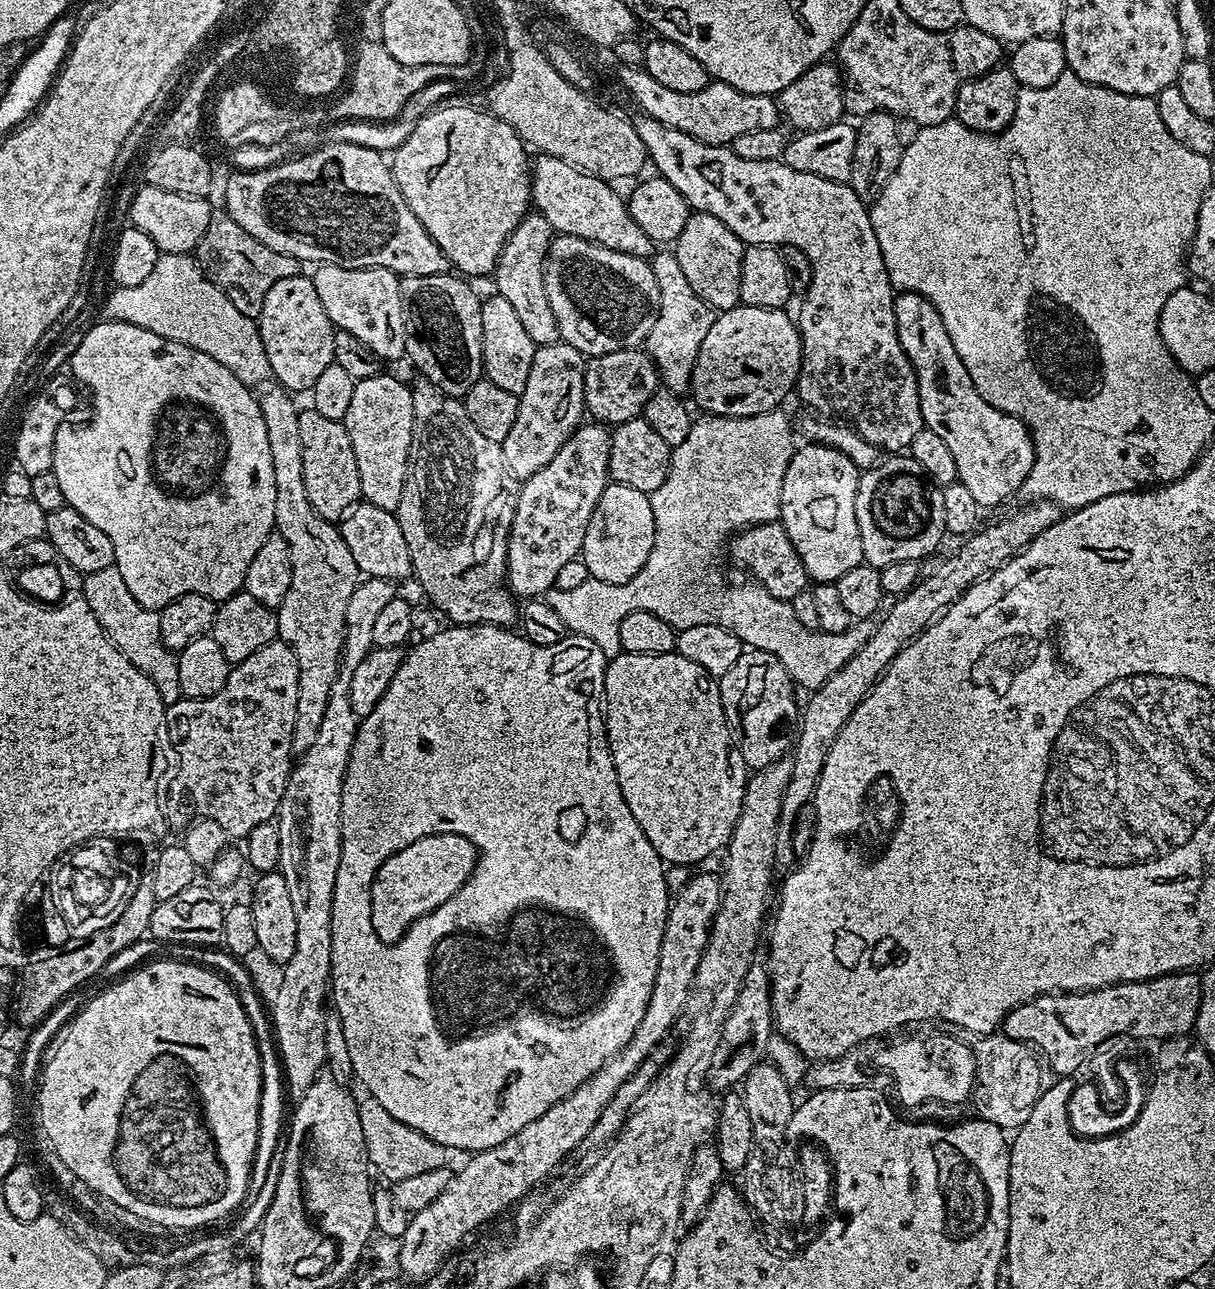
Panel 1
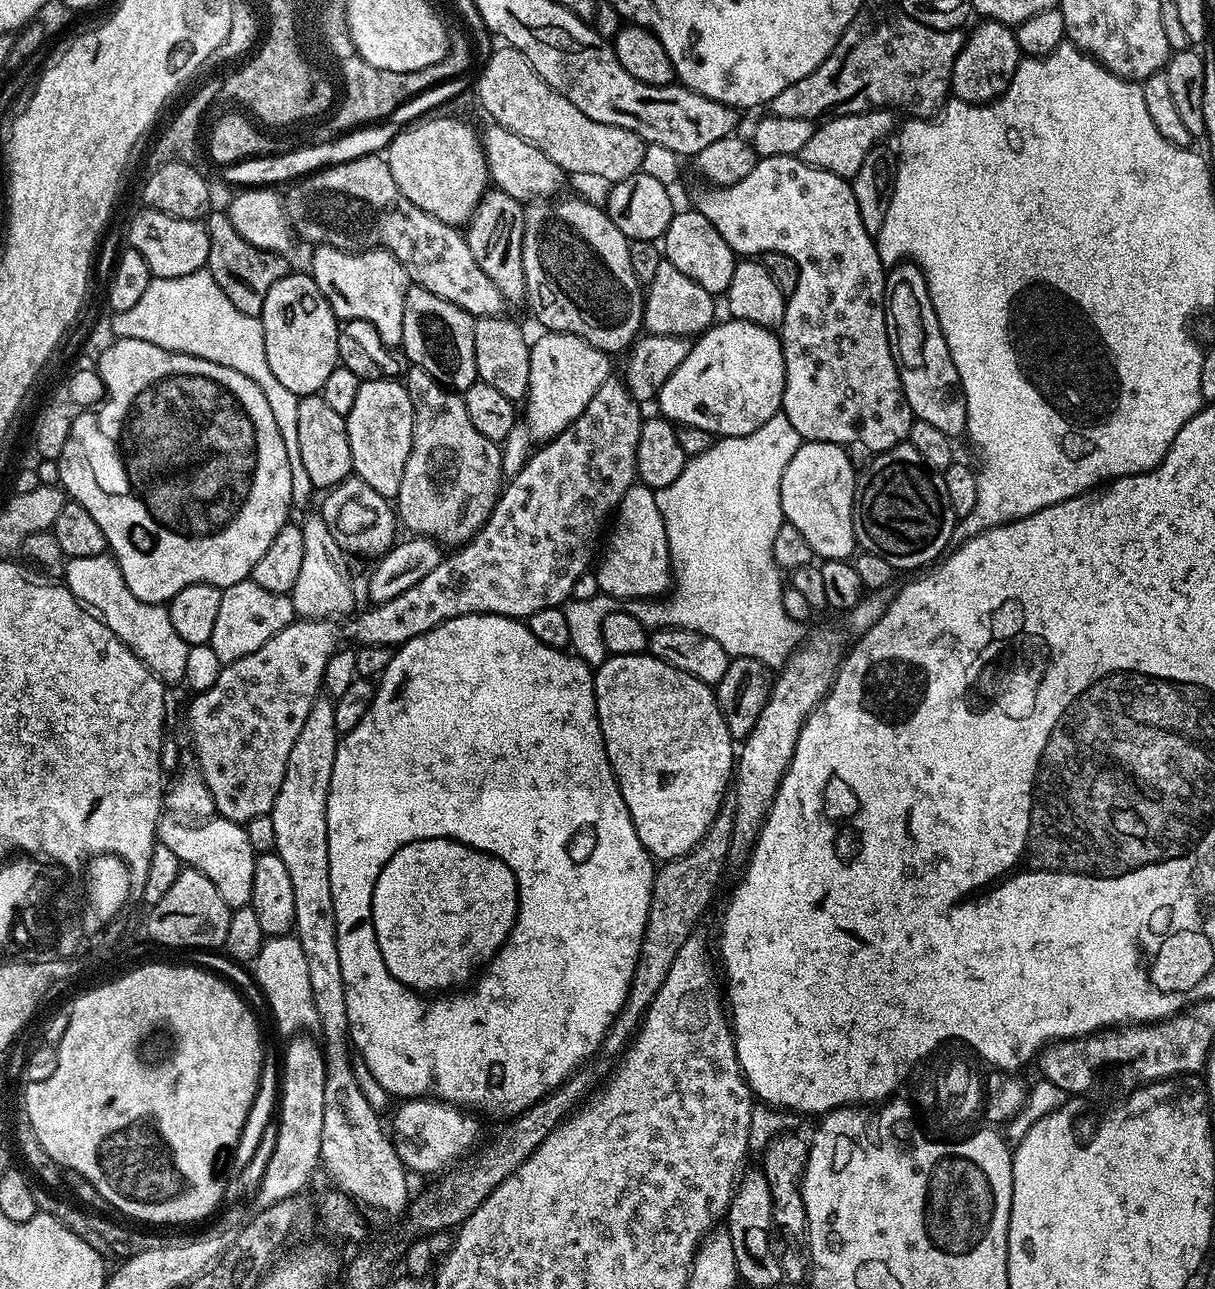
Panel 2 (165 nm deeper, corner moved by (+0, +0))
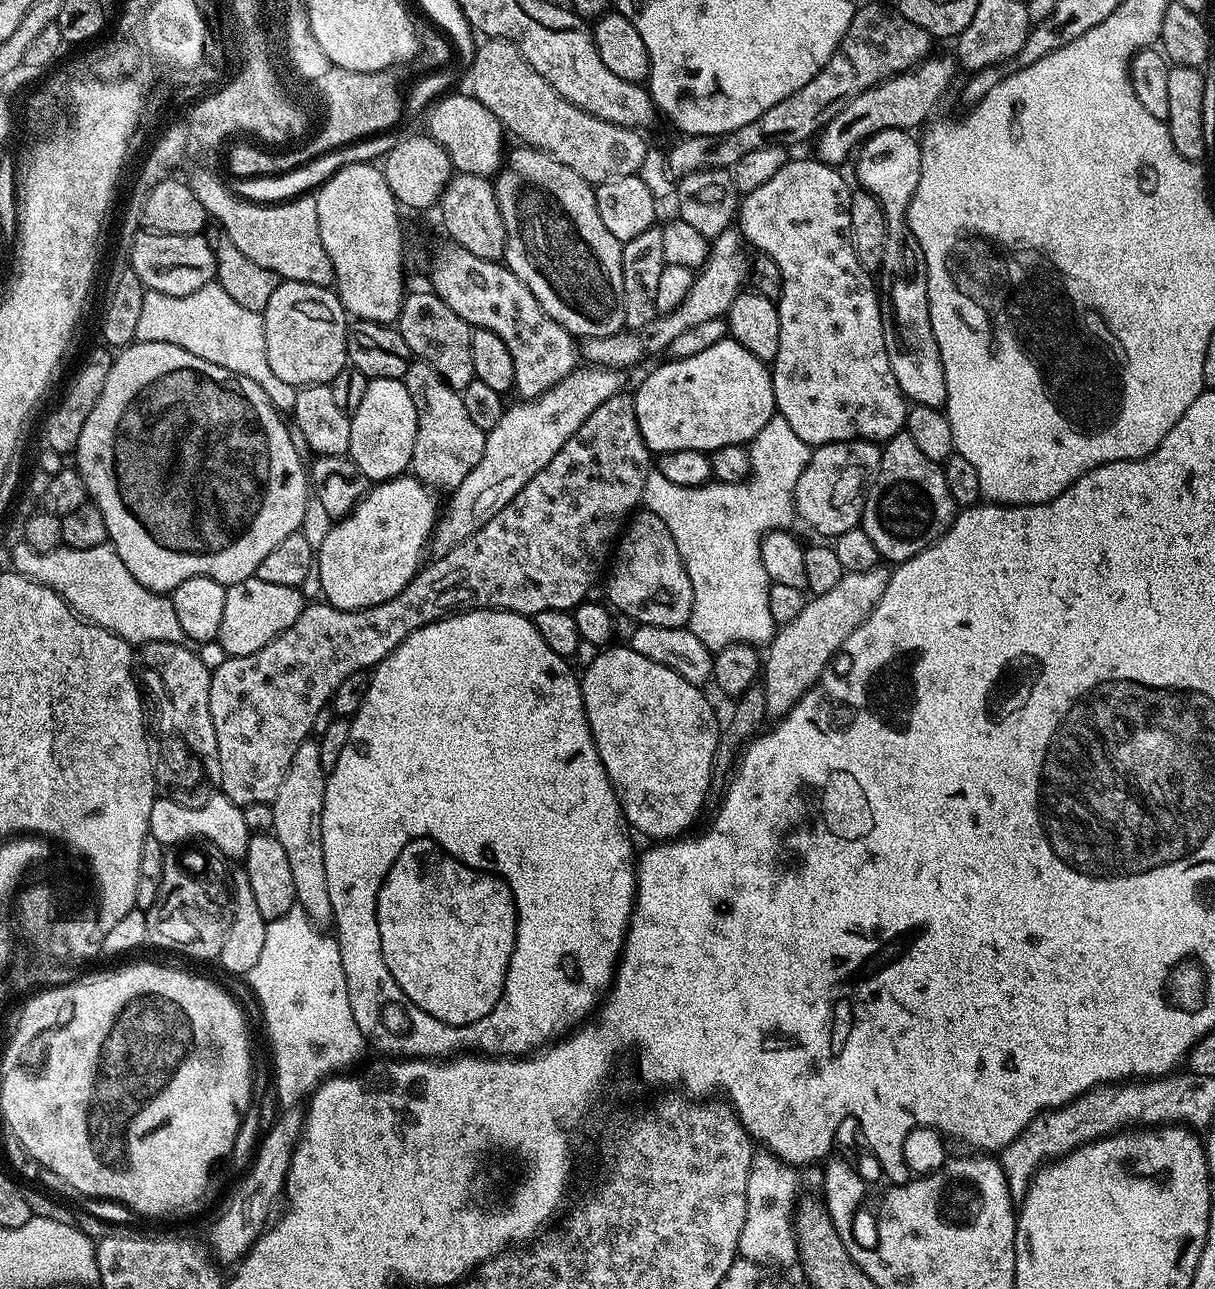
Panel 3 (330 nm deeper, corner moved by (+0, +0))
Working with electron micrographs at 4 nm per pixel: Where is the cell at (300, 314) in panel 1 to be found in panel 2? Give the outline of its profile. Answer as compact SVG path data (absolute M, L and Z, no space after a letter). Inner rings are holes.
M290 274L274 282L258 319L264 327L266 362L270 362L274 378L278 378L278 382L295 396L317 395L326 378L330 378L330 370L338 367L340 324L330 302L326 302L311 275Z

